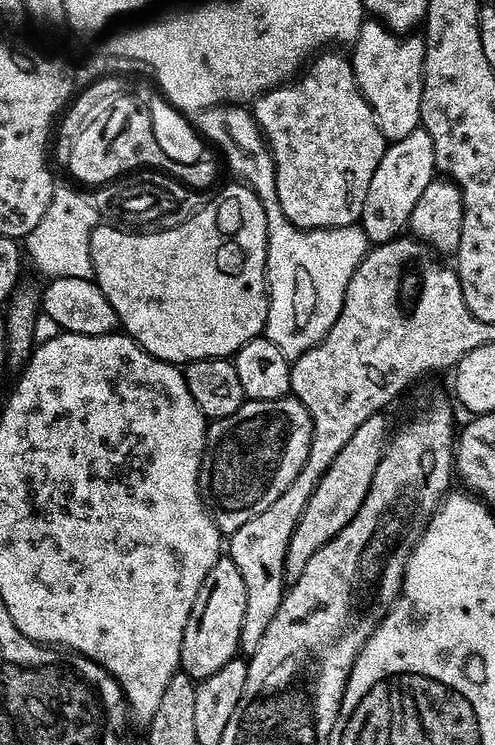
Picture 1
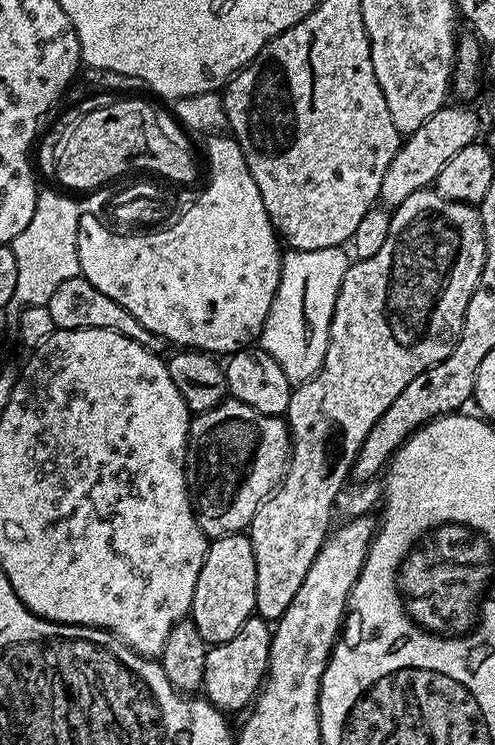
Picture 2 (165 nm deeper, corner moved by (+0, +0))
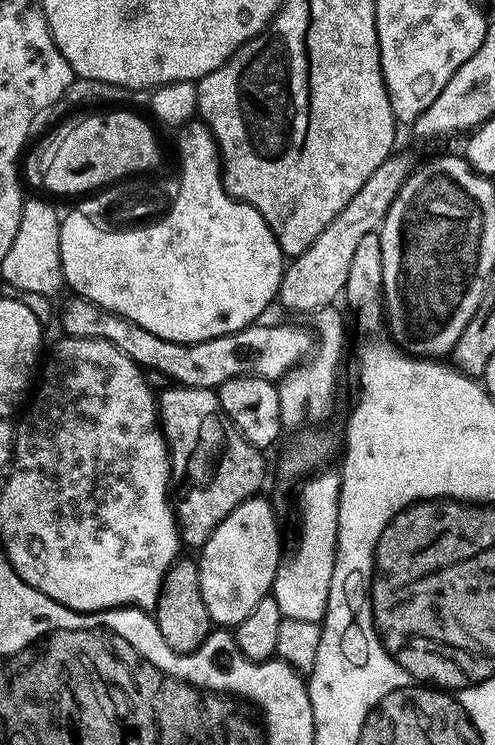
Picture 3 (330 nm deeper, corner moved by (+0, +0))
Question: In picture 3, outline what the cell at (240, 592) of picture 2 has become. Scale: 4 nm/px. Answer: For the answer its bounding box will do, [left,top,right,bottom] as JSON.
[198,494,282,629]

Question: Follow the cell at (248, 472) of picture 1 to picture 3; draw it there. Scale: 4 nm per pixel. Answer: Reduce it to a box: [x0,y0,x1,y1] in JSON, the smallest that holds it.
[159,386,264,550]

